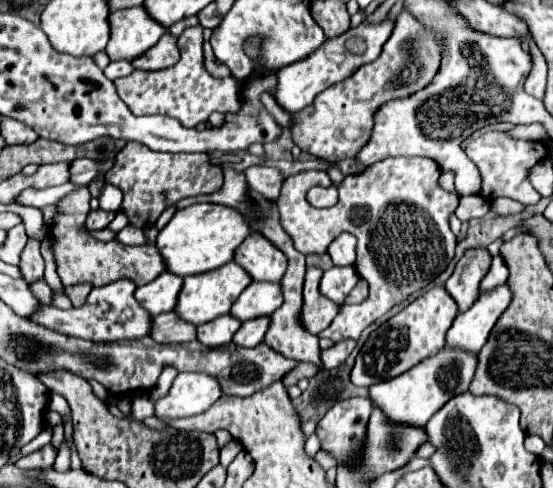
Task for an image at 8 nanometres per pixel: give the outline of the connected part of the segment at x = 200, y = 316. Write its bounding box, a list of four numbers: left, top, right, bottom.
[177,262,251,326]

